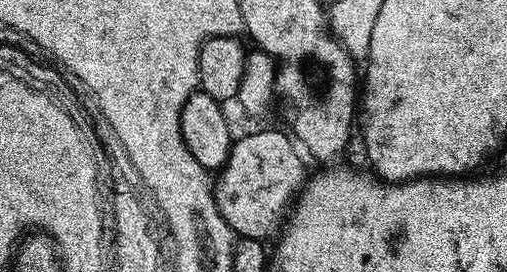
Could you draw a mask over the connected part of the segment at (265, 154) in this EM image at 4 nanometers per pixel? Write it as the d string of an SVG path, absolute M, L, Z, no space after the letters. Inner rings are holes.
M261 130L243 137L240 135L229 149L228 160L218 173L219 178L214 181L216 206L238 237L264 242L274 239L307 180L302 153L292 137L283 132Z

